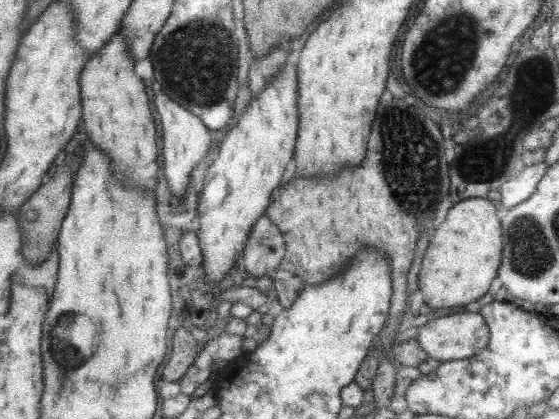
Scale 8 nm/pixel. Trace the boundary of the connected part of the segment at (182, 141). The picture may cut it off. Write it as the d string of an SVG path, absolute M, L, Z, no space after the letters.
M164 91L157 95L155 106L160 115L163 133L164 174L166 175L168 186L173 197L183 197L187 183L189 183L189 173L199 165L209 149L209 131L204 122L193 112L187 111L180 104L175 103Z

